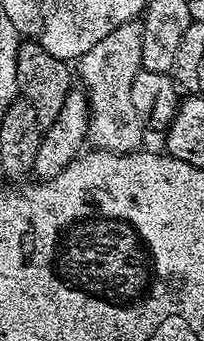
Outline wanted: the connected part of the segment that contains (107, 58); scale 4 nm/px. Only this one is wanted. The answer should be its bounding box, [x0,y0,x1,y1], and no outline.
[77,19,145,151]

